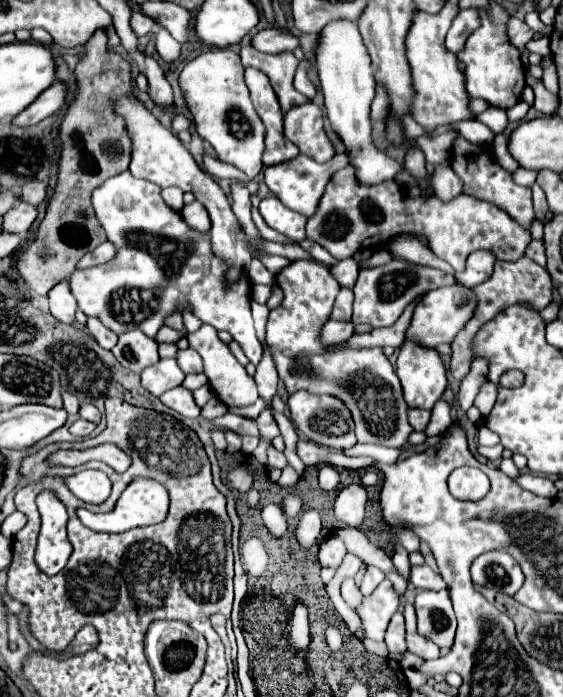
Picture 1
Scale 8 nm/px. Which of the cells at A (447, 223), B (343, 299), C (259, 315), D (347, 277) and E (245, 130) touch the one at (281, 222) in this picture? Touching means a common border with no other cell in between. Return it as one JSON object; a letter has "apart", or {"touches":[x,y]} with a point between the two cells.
{"A":{"touches":[305,228]},"B":"apart","C":"apart","D":"apart","E":"apart"}

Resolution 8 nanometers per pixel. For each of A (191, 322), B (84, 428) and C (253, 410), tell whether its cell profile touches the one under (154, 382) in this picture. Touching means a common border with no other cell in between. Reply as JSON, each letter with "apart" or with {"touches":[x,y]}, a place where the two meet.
{"A":"apart","B":"apart","C":"apart"}

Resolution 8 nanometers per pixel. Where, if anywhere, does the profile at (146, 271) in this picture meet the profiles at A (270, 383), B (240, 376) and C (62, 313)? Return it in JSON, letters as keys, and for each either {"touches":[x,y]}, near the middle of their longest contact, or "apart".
{"A":{"touches":[262,355]},"B":{"touches":[211,325]},"C":{"touches":[72,294]}}

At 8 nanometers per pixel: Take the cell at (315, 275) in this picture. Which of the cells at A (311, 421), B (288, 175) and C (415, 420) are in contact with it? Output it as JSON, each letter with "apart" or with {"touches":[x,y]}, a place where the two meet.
{"A":{"touches":[337,399]},"B":"apart","C":{"touches":[408,421]}}

